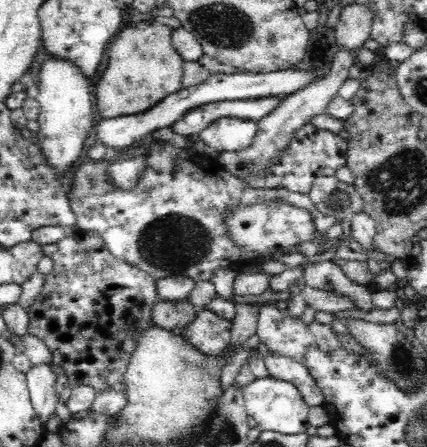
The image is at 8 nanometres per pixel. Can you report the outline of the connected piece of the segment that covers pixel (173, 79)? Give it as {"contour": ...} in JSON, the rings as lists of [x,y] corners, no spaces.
{"contour":[[[153,20],[139,21],[132,25],[125,23],[115,38],[111,40],[111,48],[107,50],[109,54],[107,68],[103,70],[101,80],[93,85],[101,119],[146,112],[148,108],[153,108],[154,104],[161,102],[169,94],[182,89],[185,62],[172,45],[172,30],[173,28]]]}

